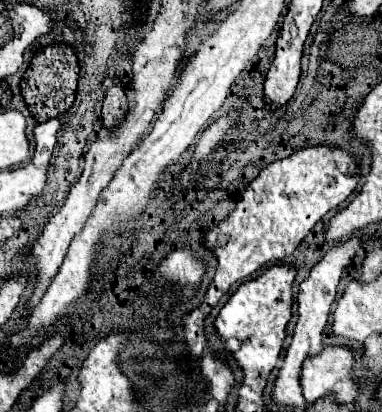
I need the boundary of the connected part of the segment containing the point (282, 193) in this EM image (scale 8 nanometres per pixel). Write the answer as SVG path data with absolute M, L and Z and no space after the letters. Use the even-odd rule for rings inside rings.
M324 144L302 148L292 156L272 162L270 166L260 170L260 174L248 184L242 200L232 210L232 214L206 234L206 244L218 256L218 270L200 308L194 308L190 316L184 318L189 361L192 362L203 354L204 318L232 288L232 284L252 276L264 264L288 258L316 226L316 222L322 220L330 210L338 208L354 192L358 182L352 180L354 176L358 176L358 160L352 154ZM218 234L230 236L226 246L218 244Z

